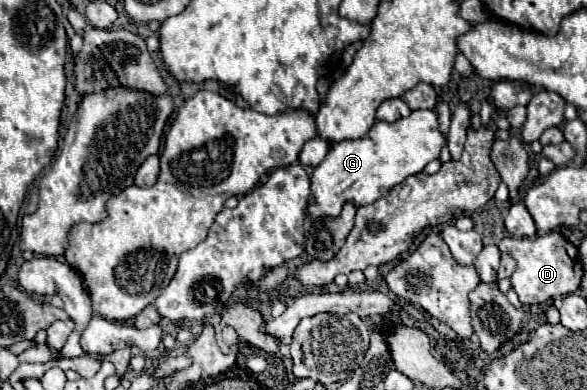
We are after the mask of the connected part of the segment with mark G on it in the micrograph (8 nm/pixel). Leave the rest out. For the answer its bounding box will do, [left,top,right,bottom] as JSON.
[307,109,447,219]

